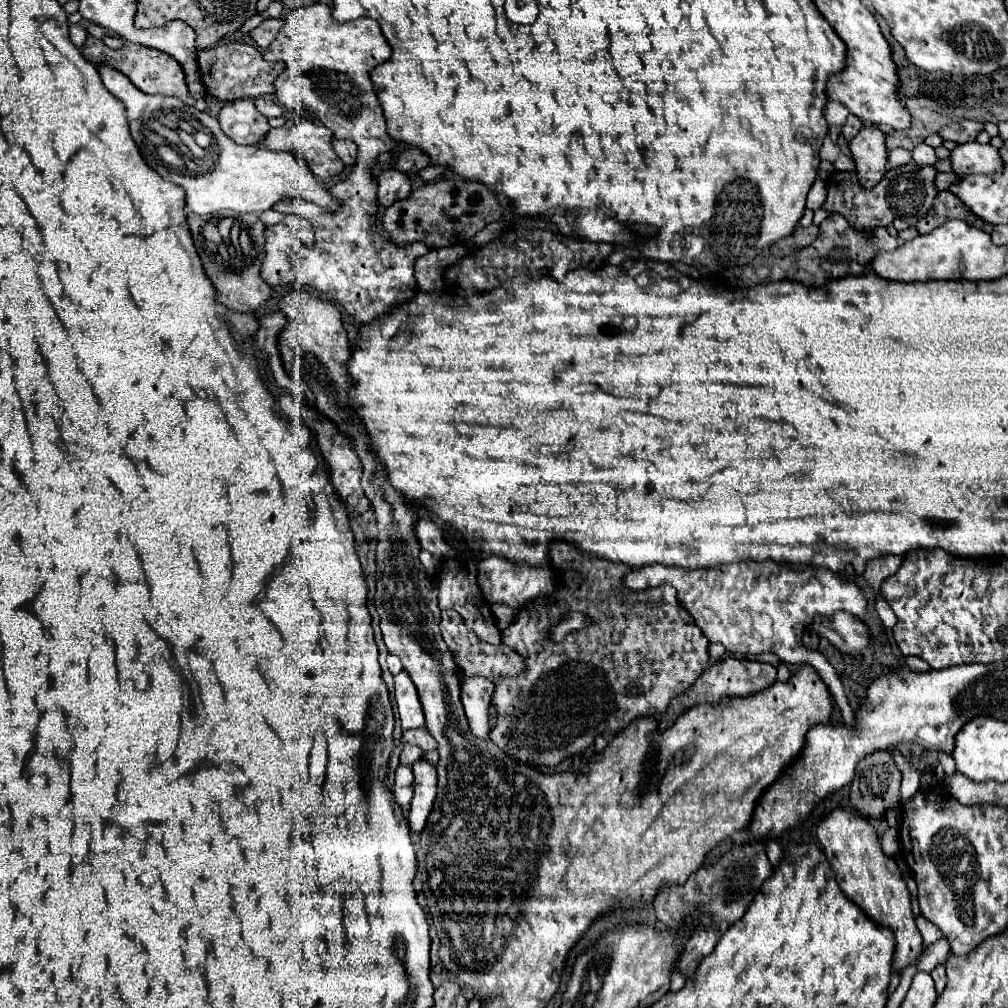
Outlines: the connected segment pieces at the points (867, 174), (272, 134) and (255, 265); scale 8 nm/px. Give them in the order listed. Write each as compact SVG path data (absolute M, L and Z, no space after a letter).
M864 127L850 141L852 159L856 163L856 173L860 185L870 189L878 185L888 169L888 149L886 149L886 133L876 127Z
M296 117L280 129L270 129L260 145L270 149L270 151L290 151L290 153L302 157L308 163L314 177L320 179L320 181L328 181L336 175L340 175L342 169L344 169L344 163L332 151L332 131L326 129L320 123L314 123L314 121L306 119L306 117Z
M188 213L188 225L192 231L192 239L194 245L200 253L204 271L208 275L208 279L212 281L214 289L216 289L216 301L226 305L232 311L240 311L240 313L252 313L256 311L268 297L270 297L270 287L266 285L266 281L260 277L260 265L264 259L264 223L258 219L258 215L238 215L240 223L242 223L242 231L240 231L240 241L238 241L238 253L228 251L228 255L222 255L222 247L208 241L204 237L204 227L212 221L212 217L206 215L194 215Z

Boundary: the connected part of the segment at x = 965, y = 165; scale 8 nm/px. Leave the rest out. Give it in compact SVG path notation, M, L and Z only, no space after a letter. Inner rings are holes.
M978 141L958 145L952 151L950 161L952 161L954 173L960 177L966 177L970 173L982 173L982 175L984 173L998 173L1004 167L1004 161L1002 161L998 149L992 147L990 143L982 145Z

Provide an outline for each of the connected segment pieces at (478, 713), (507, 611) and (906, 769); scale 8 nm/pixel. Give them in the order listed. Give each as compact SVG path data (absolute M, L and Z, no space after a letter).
M472 677L470 681L462 683L462 705L468 717L470 731L474 737L490 739L490 725L488 725L488 707L492 701L494 683L482 677Z
M494 603L490 607L492 607L492 613L494 613L498 629L506 629L508 625L514 623L514 617L516 617L516 609L514 607L508 607L508 605L502 605L502 603Z
M892 749L892 753L894 753L894 761L898 763L900 773L902 773L902 795L900 795L900 799L902 799L902 803L906 803L918 791L918 787L920 787L920 771L916 771L904 759L904 755L898 749Z

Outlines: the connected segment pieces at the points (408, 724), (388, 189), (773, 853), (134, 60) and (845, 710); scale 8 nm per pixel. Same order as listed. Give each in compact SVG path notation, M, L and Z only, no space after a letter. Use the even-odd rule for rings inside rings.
M400 671L394 677L394 683L396 683L394 699L396 699L396 705L398 705L398 715L400 715L400 721L402 721L402 729L424 727L422 703L418 699L416 685L408 677L408 673L406 671Z
M396 169L382 171L376 177L378 185L378 205L390 207L392 203L406 199L410 195L410 179L404 173L398 173Z
M768 843L766 845L766 853L768 853L768 857L770 857L770 863L774 865L774 867L778 867L780 863L782 863L782 857L784 857L784 853L782 853L782 849L780 849L780 845L778 843Z
M92 35L86 37L84 45L82 45L82 53L84 57L94 63L96 67L98 65L110 65L114 69L118 69L120 73L124 73L140 91L148 93L148 95L172 95L172 97L178 97L182 99L186 105L192 105L200 111L206 109L206 103L204 101L196 101L190 97L188 93L188 87L186 87L186 81L184 81L184 71L182 67L178 65L176 59L172 59L170 55L162 53L162 51L156 51L156 49L148 49L148 47L142 47L142 45L134 45L134 43L124 43L122 49L114 51L110 47L106 47L102 43L102 39L96 39Z
M774 561L766 563L732 563L718 569L698 569L688 571L682 567L652 565L642 567L640 571L630 571L624 575L624 585L634 591L644 591L650 585L672 585L678 591L678 601L694 617L696 625L706 633L712 643L722 643L728 653L766 653L772 651L780 661L788 665L808 663L812 665L824 683L830 687L836 705L838 705L843 723L852 729L855 725L854 711L850 707L844 686L840 683L834 667L828 661L822 661L818 651L808 651L804 647L802 635L812 625L815 615L830 615L836 611L846 611L854 617L864 619L868 613L868 603L856 583L852 583L840 574L830 573L828 569L810 569L802 571L786 569Z

